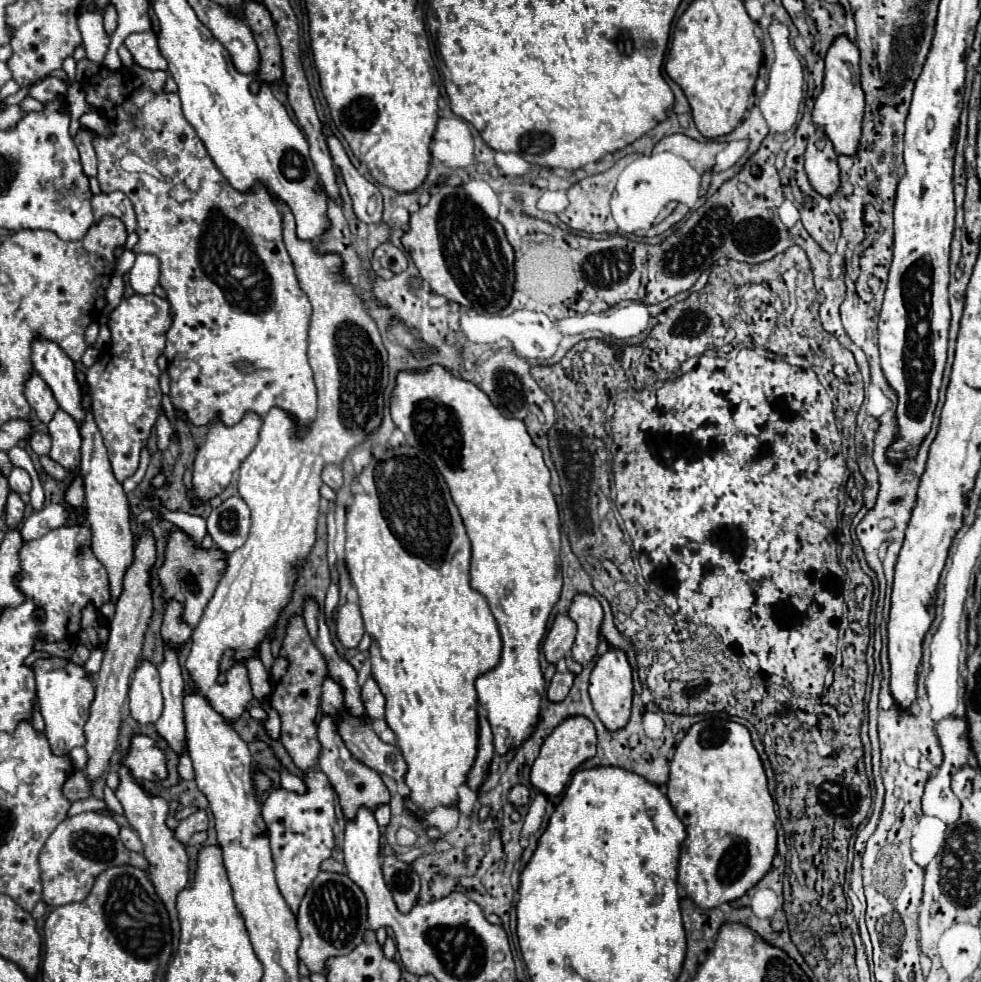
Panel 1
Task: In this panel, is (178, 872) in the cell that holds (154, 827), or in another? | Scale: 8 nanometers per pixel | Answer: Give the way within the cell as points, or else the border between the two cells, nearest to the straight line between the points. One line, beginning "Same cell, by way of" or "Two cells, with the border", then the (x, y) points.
Same cell, by way of (174, 863)

